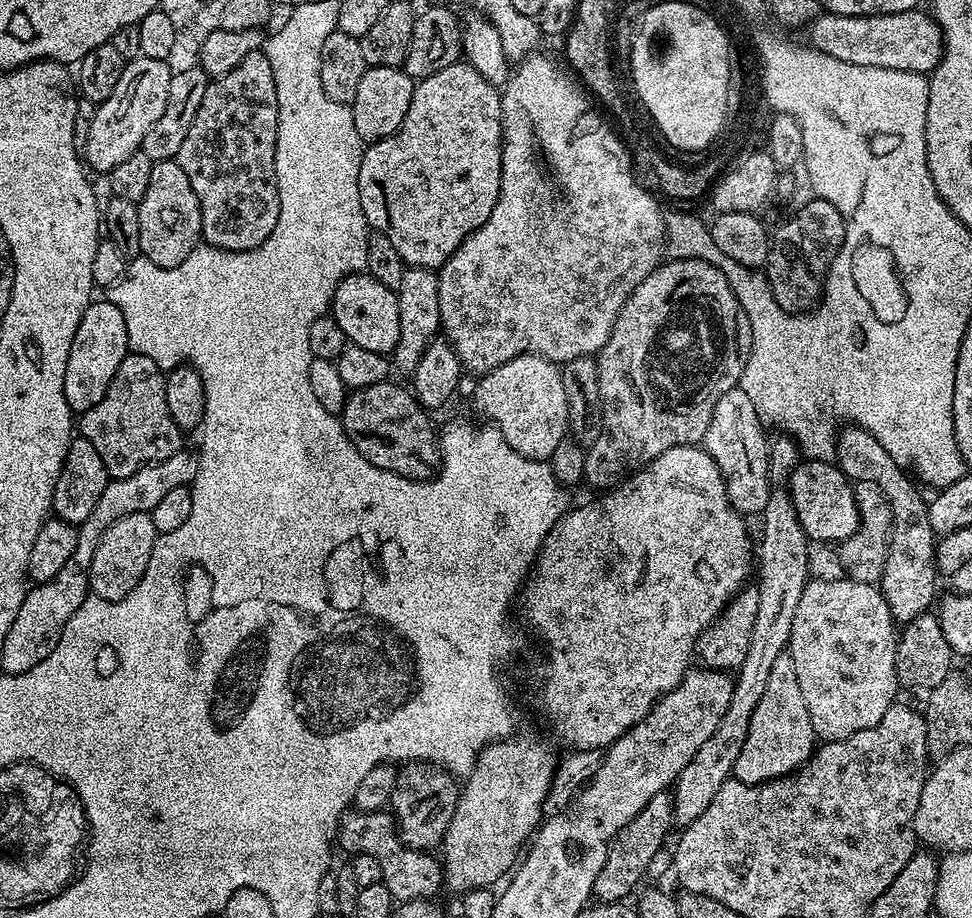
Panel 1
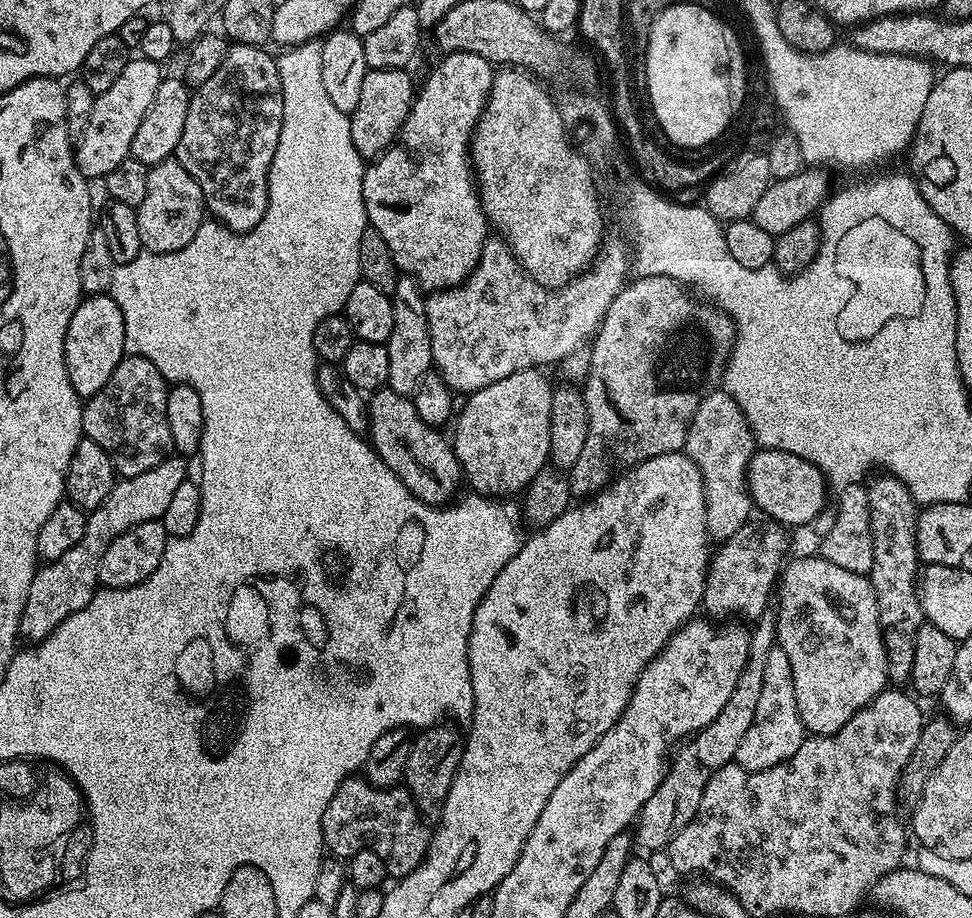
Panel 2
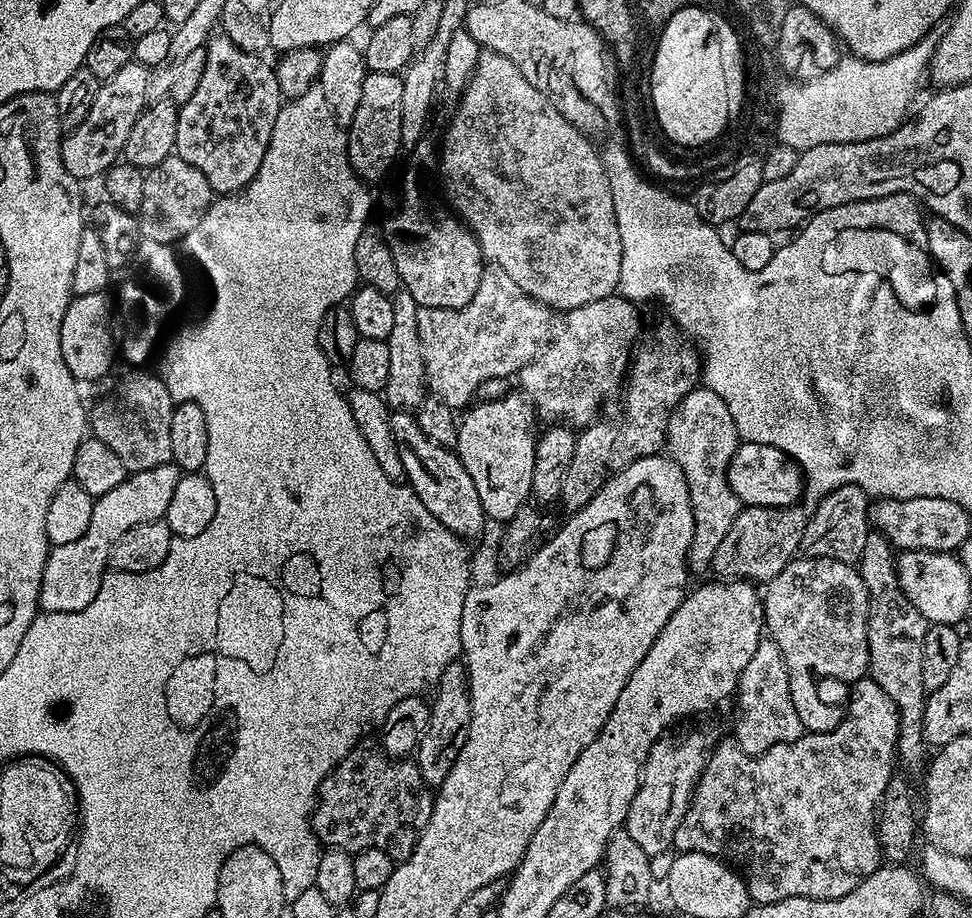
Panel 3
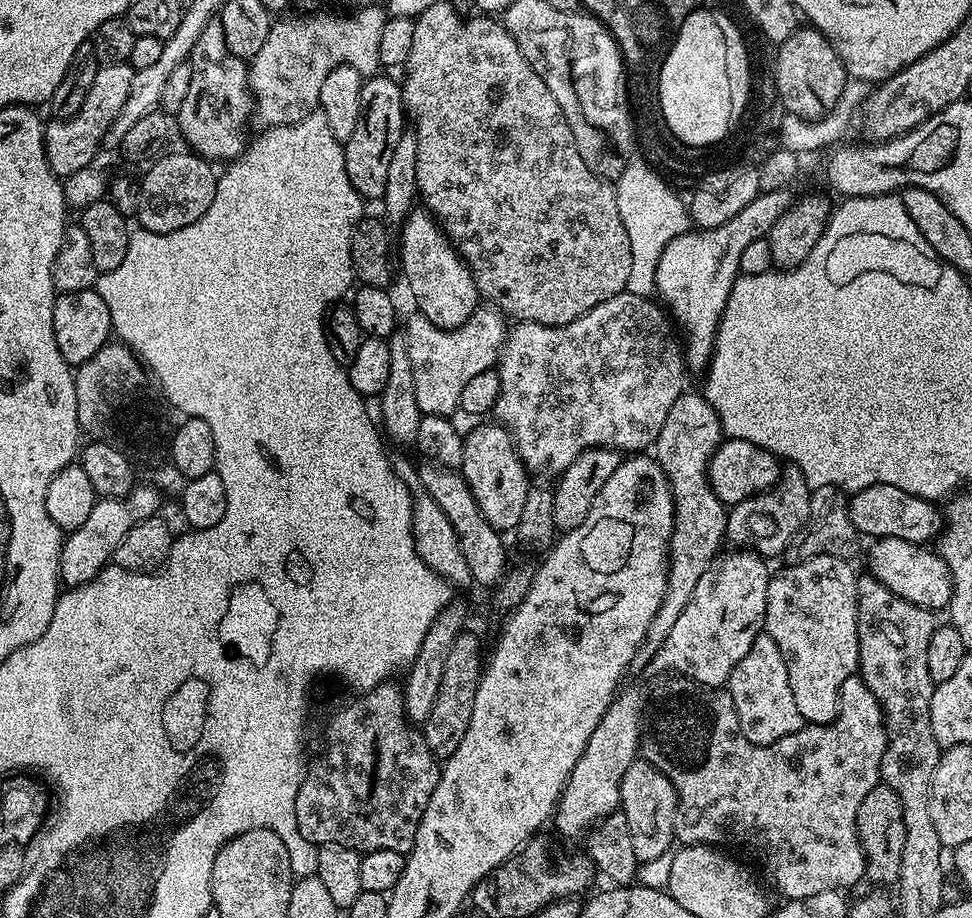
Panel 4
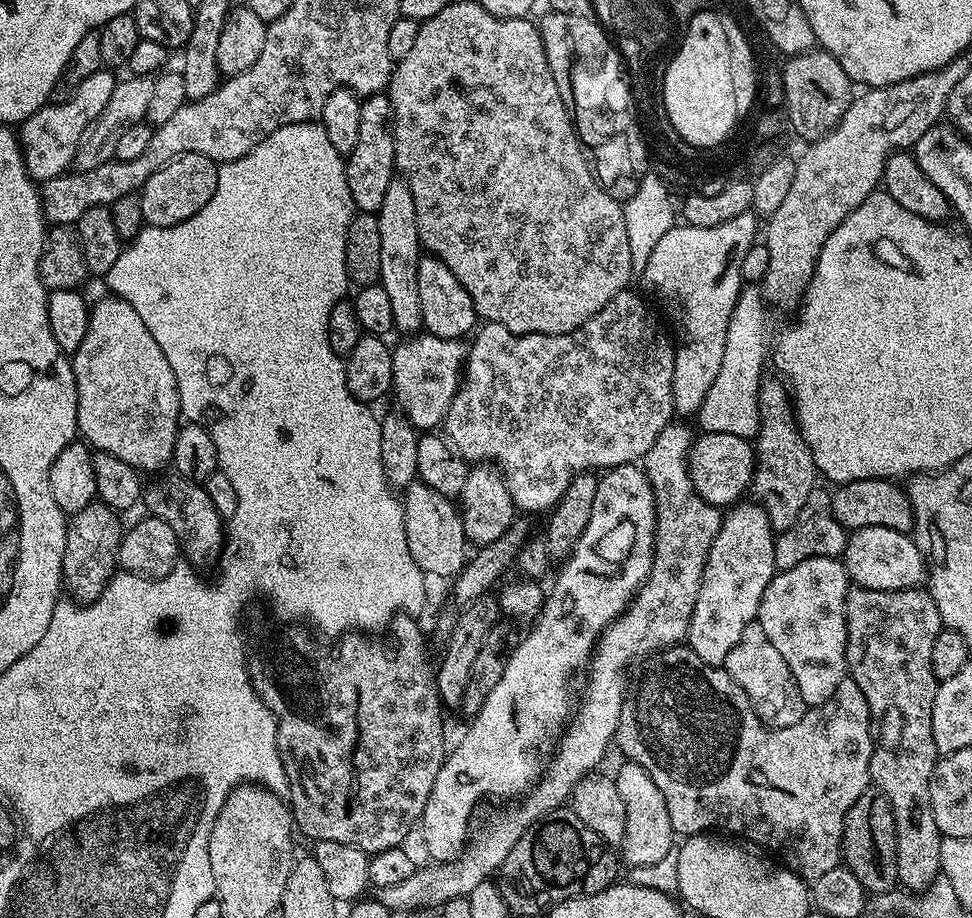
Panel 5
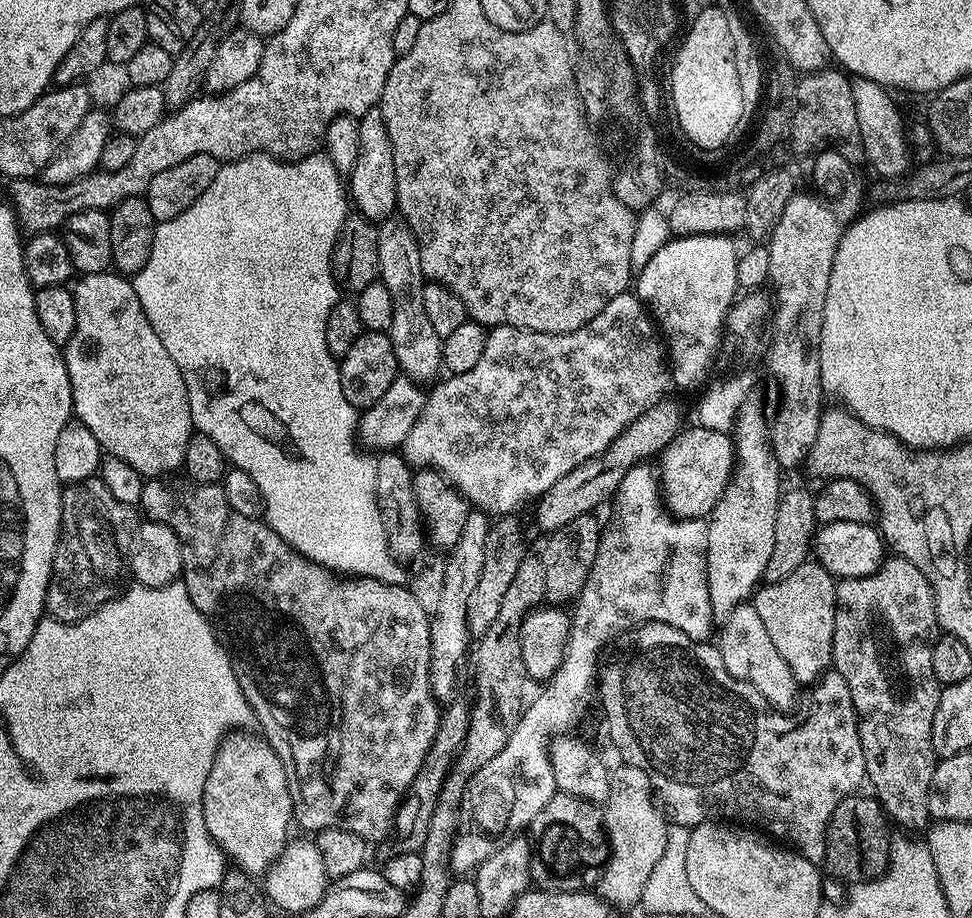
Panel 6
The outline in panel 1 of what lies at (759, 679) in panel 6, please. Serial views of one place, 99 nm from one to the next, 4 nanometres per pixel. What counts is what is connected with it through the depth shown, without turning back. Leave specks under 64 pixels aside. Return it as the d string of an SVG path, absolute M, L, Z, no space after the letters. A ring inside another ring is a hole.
M779 656L770 670L766 691L754 706L746 742L732 767L732 776L747 784L767 784L769 780L795 773L808 763L817 747L818 737L810 722L810 710L806 710L806 698L802 698L802 686L798 686L798 674L794 674L794 658Z

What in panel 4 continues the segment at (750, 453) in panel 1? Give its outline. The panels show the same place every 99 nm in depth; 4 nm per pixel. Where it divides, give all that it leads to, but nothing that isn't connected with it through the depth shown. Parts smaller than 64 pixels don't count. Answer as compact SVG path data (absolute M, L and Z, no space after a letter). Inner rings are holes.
M684 391L678 402L670 406L670 414L666 414L666 423L662 425L654 445L654 458L668 479L676 517L668 547L668 585L662 606L658 614L654 614L654 622L650 622L650 630L642 645L645 657L650 658L662 646L674 622L678 622L678 614L686 610L686 602L690 602L690 594L694 594L698 578L706 574L710 562L725 543L728 530L726 505L708 485L708 463L721 443L722 433L714 406L710 406L710 402L699 391Z

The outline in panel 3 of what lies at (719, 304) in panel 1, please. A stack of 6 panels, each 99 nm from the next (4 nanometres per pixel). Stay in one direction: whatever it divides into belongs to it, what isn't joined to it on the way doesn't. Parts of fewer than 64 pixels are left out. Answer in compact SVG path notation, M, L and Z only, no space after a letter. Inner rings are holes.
M667 323L658 325L652 332L652 340L645 339L635 349L622 388L624 405L620 413L609 420L597 419L577 435L574 458L570 458L559 499L565 513L582 510L614 474L626 470L638 458L657 455L665 447L673 410L701 383L702 357L695 343L675 323Z

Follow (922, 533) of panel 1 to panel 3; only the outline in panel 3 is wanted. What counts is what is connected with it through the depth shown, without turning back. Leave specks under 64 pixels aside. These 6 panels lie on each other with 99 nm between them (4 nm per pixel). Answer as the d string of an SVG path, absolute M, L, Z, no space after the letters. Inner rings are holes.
M869 531L858 571L868 595L867 675L874 682L878 682L882 690L886 690L890 702L894 702L898 710L900 729L896 743L896 759L899 767L901 769L904 767L903 771L908 773L916 772L920 767L921 771L930 756L929 745L924 739L924 715L928 693L925 692L922 682L922 641L926 639L929 623L918 610L918 606L914 606L914 602L906 598L898 582L896 558L897 553L891 542L879 532Z

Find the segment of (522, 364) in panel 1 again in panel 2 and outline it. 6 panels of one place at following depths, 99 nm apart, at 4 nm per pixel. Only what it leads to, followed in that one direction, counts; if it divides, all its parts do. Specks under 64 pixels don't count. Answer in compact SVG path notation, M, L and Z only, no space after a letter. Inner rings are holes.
M527 368L526 370L518 370L514 374L506 374L506 378L498 378L498 382L490 382L490 386L486 386L482 390L471 393L467 397L468 400L464 404L464 409L459 409L458 415L455 417L456 433L450 436L452 449L456 451L456 457L462 469L462 476L465 481L472 483L471 491L482 496L491 496L493 498L503 497L503 492L521 493L528 487L528 483L534 478L534 474L538 474L538 470L542 470L550 460L550 402L552 401L553 385L548 385L548 380L543 376L540 368Z

